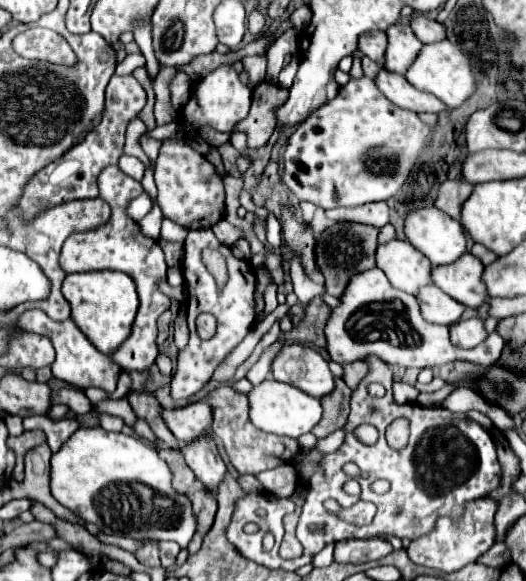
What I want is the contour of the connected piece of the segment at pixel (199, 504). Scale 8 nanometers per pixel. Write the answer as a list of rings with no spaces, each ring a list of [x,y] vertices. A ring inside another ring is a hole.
[[[197,487],[189,493],[189,499],[193,503],[193,513],[197,515],[197,533],[193,535],[191,543],[189,543],[189,555],[195,555],[199,549],[201,549],[201,543],[203,543],[203,537],[207,535],[207,531],[211,529],[213,525],[213,517],[215,517],[215,511],[217,511],[217,501],[215,501],[215,495],[207,493],[203,487]]]

